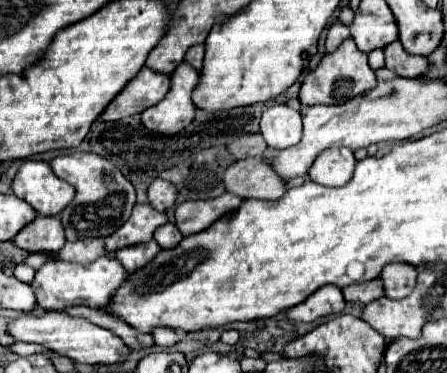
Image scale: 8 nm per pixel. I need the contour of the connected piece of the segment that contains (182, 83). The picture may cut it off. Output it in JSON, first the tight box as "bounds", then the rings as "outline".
{"bounds":[140,62,198,134],"outline":[[[186,62],[178,64],[170,76],[170,92],[156,106],[140,114],[142,124],[160,134],[178,134],[194,120],[196,106],[192,104],[192,90],[196,84],[198,72]]]}

